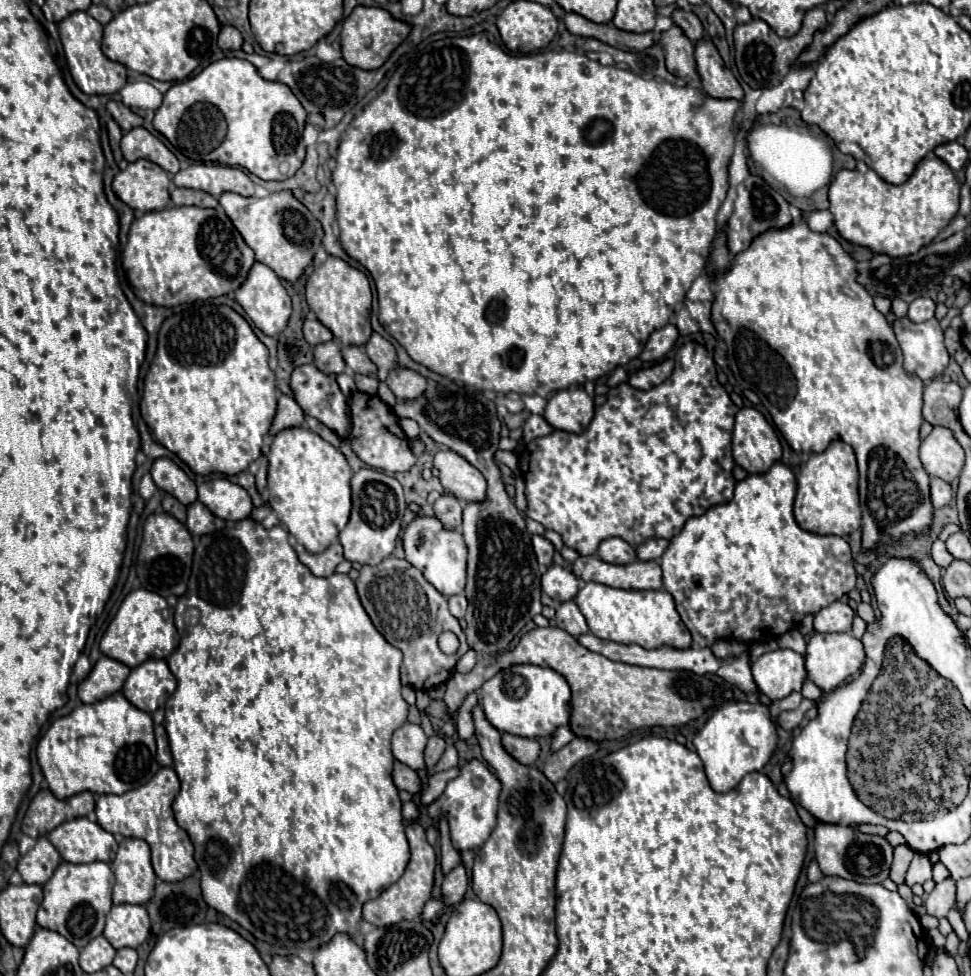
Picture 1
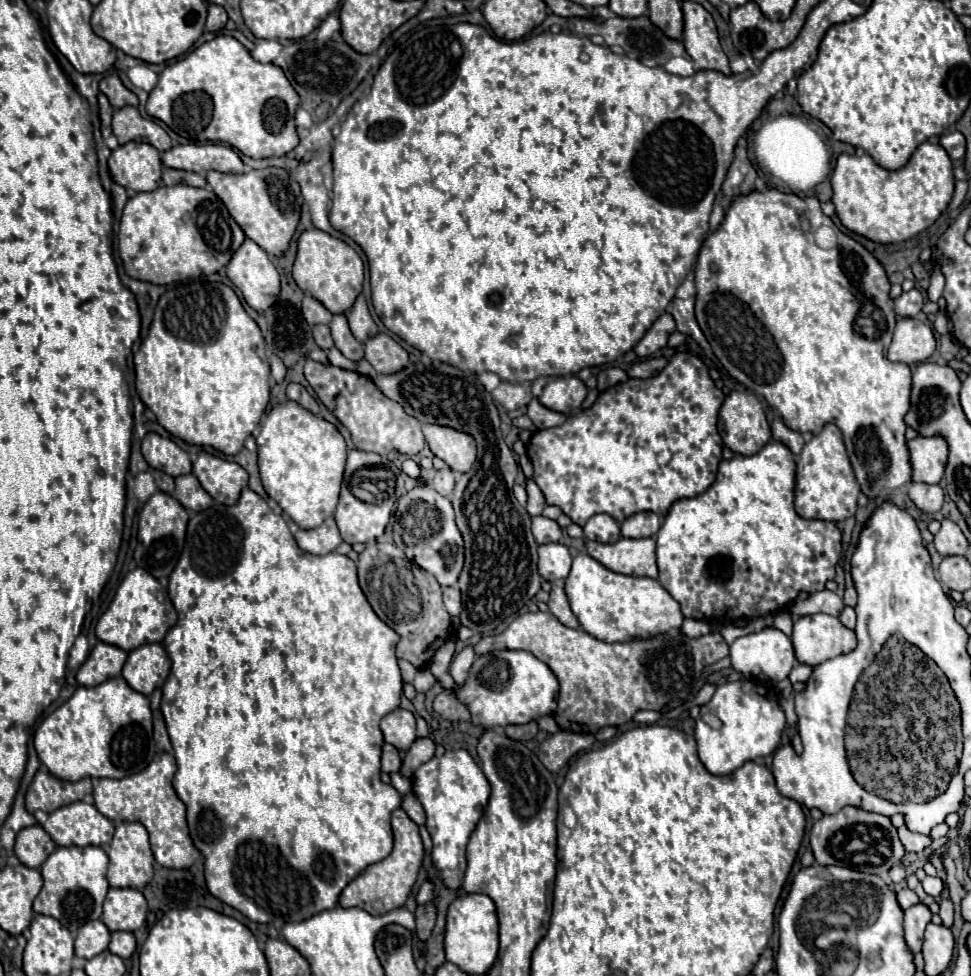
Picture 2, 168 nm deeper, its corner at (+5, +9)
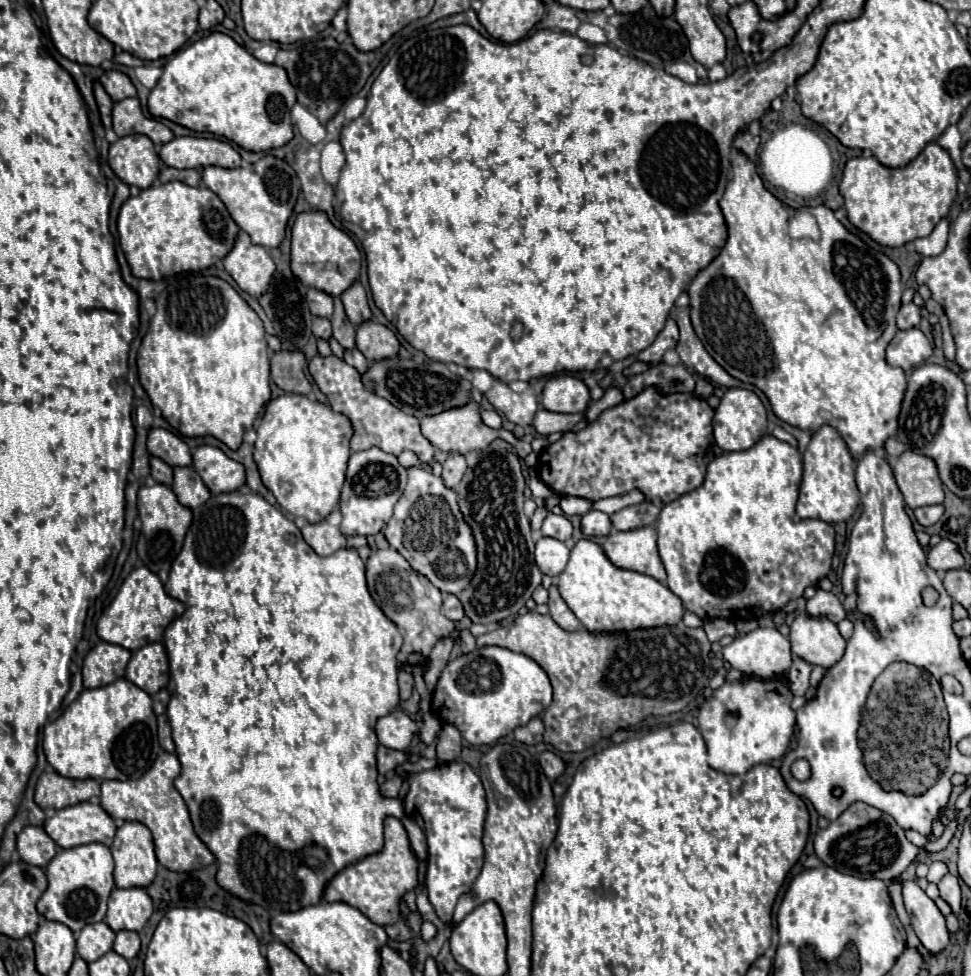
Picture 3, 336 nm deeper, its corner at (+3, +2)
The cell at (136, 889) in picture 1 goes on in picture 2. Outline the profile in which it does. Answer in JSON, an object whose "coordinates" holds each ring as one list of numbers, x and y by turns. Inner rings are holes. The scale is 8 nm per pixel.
{"coordinates":[[138,822,116,824,108,858,108,882,112,888,144,888,154,876,148,832]]}

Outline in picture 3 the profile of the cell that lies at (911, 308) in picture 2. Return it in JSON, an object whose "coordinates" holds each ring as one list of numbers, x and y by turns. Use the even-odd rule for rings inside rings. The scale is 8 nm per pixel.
{"coordinates":[[914,303,902,305,902,309,898,311,898,317,896,317,896,323,898,323,898,329,916,327,920,323,920,309]]}

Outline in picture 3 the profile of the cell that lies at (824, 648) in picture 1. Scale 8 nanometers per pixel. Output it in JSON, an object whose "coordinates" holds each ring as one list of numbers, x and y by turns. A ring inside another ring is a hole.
{"coordinates":[[804,611,796,613,790,625,790,643,794,655,824,669,842,657,846,645,838,627,830,619,810,617]]}

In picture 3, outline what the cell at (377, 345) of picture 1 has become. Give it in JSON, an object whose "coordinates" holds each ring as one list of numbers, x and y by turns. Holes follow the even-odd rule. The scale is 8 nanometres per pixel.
{"coordinates":[[354,281,342,295,340,295,344,307,346,307,346,315,350,317,350,321,354,321,354,325,358,325,358,321,368,321,372,319,370,307,368,307,368,299,366,299,366,291,360,285,360,281]]}

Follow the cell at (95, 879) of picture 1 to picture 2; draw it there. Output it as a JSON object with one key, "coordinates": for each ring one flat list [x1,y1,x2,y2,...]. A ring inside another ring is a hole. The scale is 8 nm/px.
{"coordinates":[[100,846,56,848,40,868,44,886,34,900,34,912,56,918,64,928,76,934,80,926,84,926,86,922,94,922,102,916,102,902,106,898,106,892,110,890,106,870,108,856]]}

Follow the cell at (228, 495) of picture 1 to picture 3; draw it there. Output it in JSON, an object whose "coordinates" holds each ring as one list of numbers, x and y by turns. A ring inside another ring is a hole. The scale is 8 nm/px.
{"coordinates":[[200,445,194,451,192,465,212,493,226,493,230,489,240,489,246,483,244,465,230,459,218,447]]}

